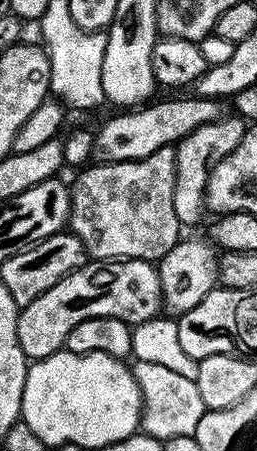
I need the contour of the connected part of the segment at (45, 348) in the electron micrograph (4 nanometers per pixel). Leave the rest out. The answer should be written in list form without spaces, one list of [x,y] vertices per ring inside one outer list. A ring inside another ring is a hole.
[[[107,259],[104,261],[87,261],[55,285],[51,285],[51,289],[47,289],[47,293],[35,297],[35,301],[26,303],[21,307],[19,313],[19,345],[23,345],[23,353],[30,361],[46,359],[64,348],[67,333],[71,333],[71,329],[75,329],[75,325],[79,325],[79,321],[87,321],[91,317],[119,317],[119,321],[136,325],[148,319],[158,318],[162,307],[160,273],[150,260]]]

